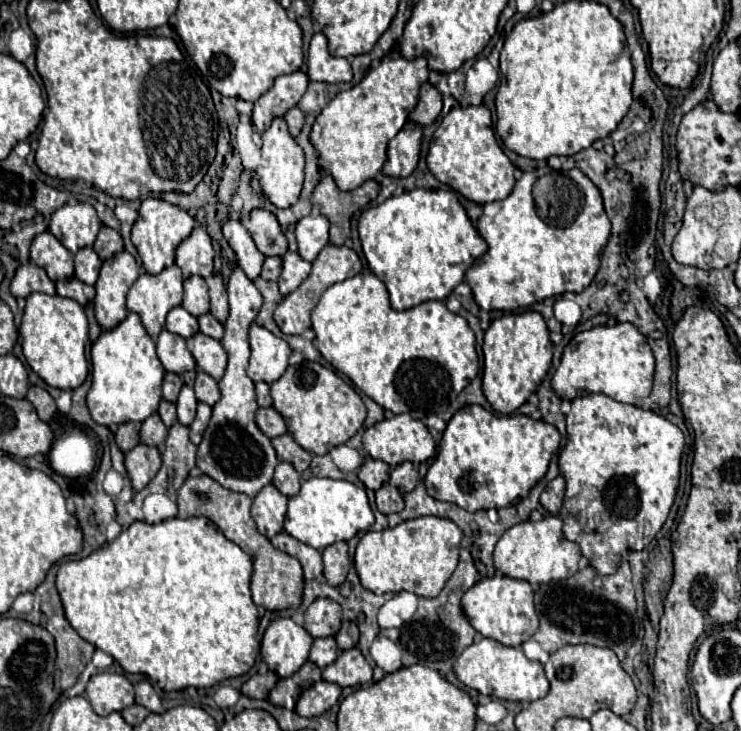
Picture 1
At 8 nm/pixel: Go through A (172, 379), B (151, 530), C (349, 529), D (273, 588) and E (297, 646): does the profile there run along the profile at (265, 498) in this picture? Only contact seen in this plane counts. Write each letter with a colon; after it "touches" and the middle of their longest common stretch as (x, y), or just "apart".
A: apart
B: apart
C: touches (285, 514)
D: touches (255, 522)
E: apart

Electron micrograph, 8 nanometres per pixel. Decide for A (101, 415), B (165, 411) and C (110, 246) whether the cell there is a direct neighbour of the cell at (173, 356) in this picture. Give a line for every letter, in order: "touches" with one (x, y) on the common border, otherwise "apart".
A: touches (158, 357)
B: apart
C: apart

